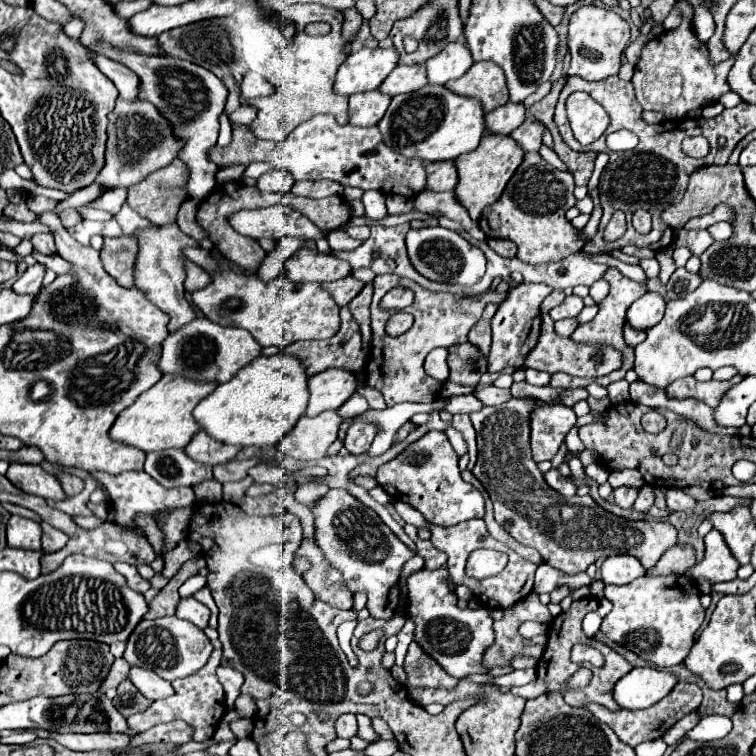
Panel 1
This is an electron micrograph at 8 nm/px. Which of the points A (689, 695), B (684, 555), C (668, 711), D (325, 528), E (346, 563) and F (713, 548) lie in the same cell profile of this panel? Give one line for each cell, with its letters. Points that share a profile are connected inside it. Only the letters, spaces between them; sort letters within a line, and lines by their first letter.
A C
B
D E
F

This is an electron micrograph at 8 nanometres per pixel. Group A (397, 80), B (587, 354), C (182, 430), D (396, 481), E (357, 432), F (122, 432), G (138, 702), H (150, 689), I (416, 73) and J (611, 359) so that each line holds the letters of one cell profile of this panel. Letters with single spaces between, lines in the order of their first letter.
A I
B J
C F
D
E
G
H

